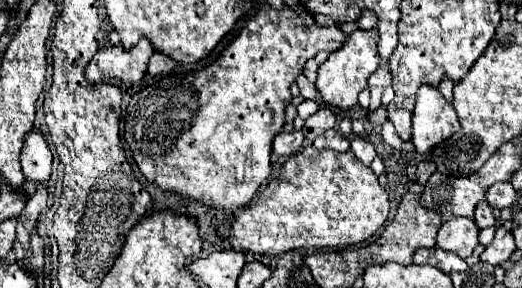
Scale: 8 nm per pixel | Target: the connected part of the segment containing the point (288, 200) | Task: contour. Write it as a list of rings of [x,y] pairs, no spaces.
[[[306,146],[302,152],[292,154],[280,166],[278,176],[270,180],[266,190],[244,208],[244,214],[236,216],[230,232],[230,244],[234,250],[242,252],[250,250],[254,254],[266,254],[266,256],[276,256],[284,250],[302,250],[302,248],[316,248],[316,250],[342,248],[370,240],[386,222],[388,210],[390,200],[386,190],[378,184],[376,174],[366,164],[362,164],[352,150],[334,152]]]

